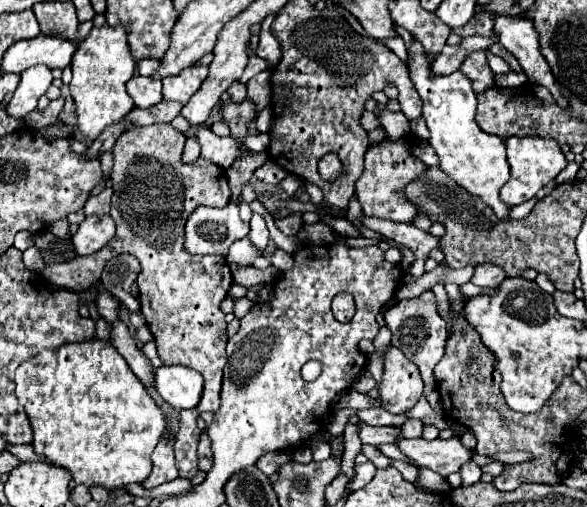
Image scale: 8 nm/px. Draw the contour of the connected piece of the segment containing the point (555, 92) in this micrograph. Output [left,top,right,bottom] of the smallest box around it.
[494,16,566,106]

